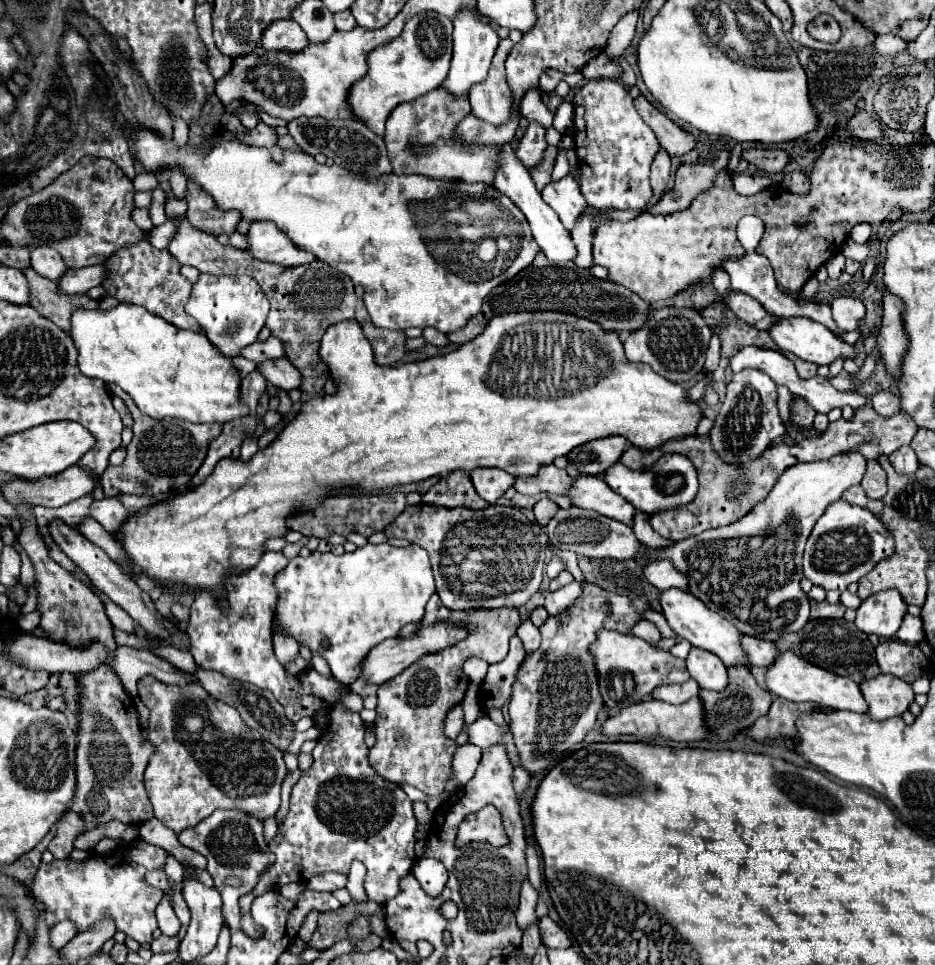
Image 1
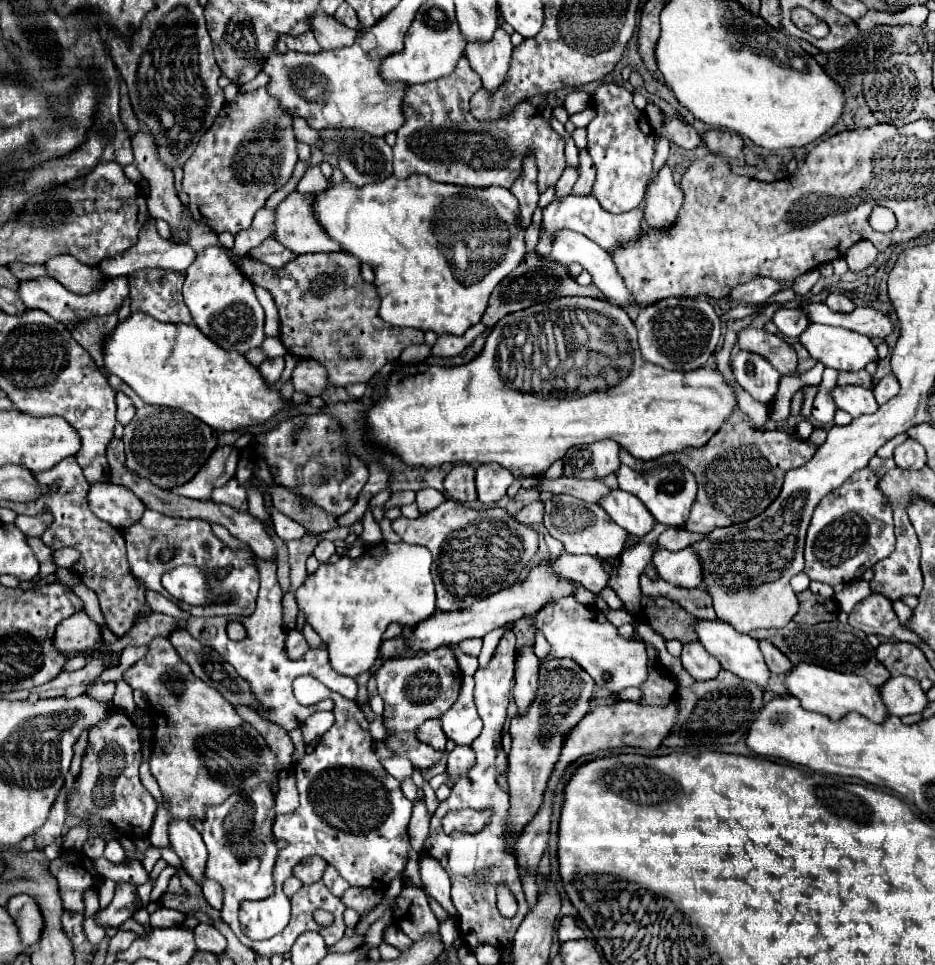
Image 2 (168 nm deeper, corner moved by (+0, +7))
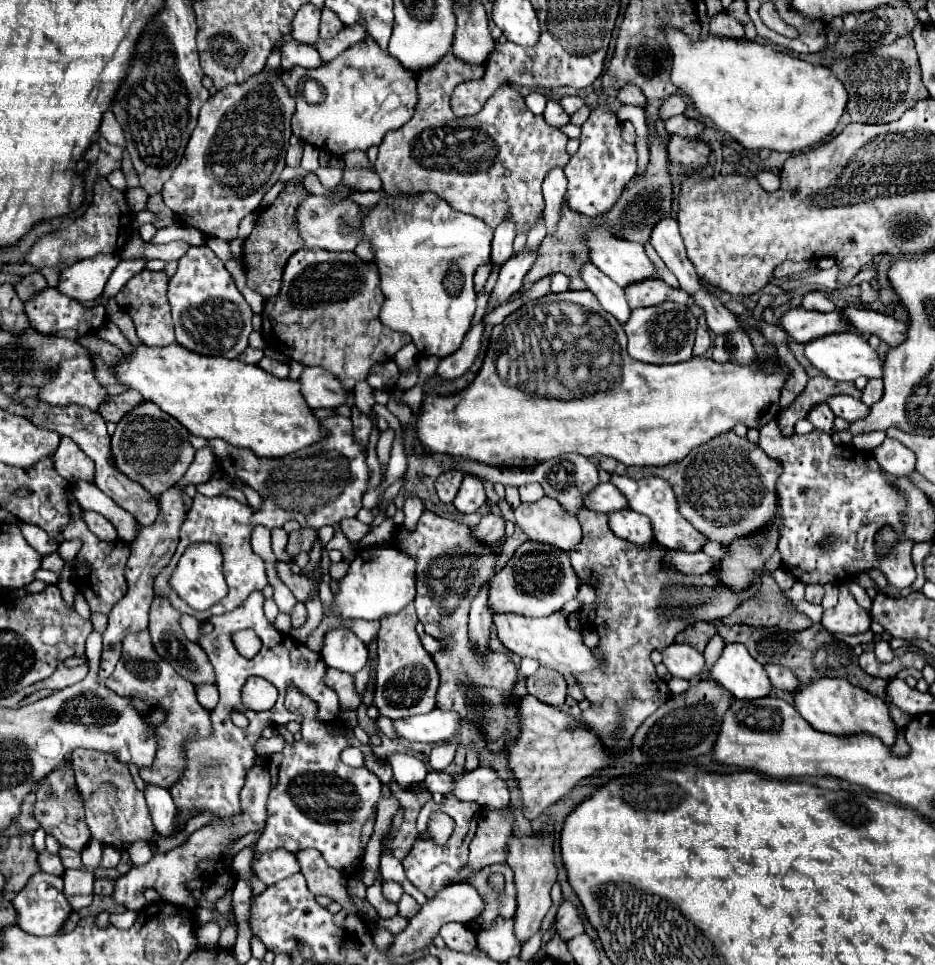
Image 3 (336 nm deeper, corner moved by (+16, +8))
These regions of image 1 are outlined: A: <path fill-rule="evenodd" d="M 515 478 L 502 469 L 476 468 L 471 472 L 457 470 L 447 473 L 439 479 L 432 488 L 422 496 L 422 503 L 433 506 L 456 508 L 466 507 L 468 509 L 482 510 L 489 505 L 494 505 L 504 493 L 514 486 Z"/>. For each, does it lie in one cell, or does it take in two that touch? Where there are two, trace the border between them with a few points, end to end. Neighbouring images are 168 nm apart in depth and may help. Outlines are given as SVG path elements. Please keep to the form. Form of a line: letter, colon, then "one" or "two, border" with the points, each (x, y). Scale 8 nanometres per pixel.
A: two, border (469, 472), (468, 474), (477, 494), (489, 504)

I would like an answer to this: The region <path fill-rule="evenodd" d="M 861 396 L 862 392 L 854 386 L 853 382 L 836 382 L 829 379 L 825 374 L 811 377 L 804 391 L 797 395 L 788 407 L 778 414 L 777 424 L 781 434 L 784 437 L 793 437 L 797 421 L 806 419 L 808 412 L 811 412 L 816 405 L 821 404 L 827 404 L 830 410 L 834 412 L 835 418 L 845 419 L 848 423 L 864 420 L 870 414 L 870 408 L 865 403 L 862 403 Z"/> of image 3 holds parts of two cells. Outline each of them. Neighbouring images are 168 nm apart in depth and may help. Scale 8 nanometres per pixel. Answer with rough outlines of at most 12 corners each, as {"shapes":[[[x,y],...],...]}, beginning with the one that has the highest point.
{"shapes":[[[825,374],[809,378],[804,391],[778,414],[784,437],[816,405],[843,394],[861,399],[853,382]],[[832,396],[827,401],[835,418],[864,420],[870,408],[861,399]]]}

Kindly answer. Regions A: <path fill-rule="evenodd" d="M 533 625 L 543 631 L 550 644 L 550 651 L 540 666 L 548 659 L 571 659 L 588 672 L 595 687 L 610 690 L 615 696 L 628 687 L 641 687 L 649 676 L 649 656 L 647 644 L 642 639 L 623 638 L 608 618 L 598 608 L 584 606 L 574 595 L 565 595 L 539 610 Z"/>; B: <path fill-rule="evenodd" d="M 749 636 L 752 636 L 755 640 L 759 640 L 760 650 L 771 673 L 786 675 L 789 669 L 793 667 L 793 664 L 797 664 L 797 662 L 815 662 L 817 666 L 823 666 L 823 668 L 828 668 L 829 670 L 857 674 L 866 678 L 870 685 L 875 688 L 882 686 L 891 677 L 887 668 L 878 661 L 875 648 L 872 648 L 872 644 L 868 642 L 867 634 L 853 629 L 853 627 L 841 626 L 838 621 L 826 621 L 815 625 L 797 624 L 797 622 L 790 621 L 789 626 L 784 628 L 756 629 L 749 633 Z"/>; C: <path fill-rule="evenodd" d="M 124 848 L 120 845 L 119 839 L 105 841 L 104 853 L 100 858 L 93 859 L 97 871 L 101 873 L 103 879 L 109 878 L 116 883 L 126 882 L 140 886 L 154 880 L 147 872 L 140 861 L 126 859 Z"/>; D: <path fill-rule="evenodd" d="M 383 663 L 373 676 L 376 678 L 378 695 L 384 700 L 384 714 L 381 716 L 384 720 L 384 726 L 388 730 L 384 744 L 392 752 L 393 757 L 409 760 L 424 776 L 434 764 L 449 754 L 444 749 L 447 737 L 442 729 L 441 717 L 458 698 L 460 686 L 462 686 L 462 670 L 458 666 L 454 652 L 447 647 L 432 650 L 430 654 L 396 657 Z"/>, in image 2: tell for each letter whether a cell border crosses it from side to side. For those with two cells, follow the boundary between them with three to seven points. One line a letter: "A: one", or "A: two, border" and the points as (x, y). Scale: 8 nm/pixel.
A: one
B: two, border (759, 640), (762, 638), (767, 639), (793, 663)
C: two, border (103, 854), (114, 863), (119, 863), (125, 858)
D: two, border (440, 717), (429, 718), (416, 734), (434, 748), (443, 749)

